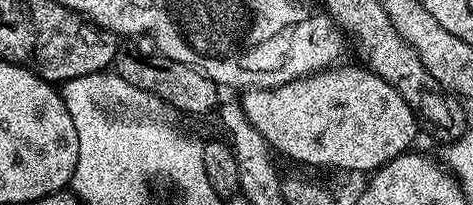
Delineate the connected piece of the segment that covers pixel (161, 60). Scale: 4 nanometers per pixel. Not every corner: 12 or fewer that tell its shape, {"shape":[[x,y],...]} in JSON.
{"shape":[[117,51],[114,70],[161,105],[204,116],[218,85],[165,56]]}

